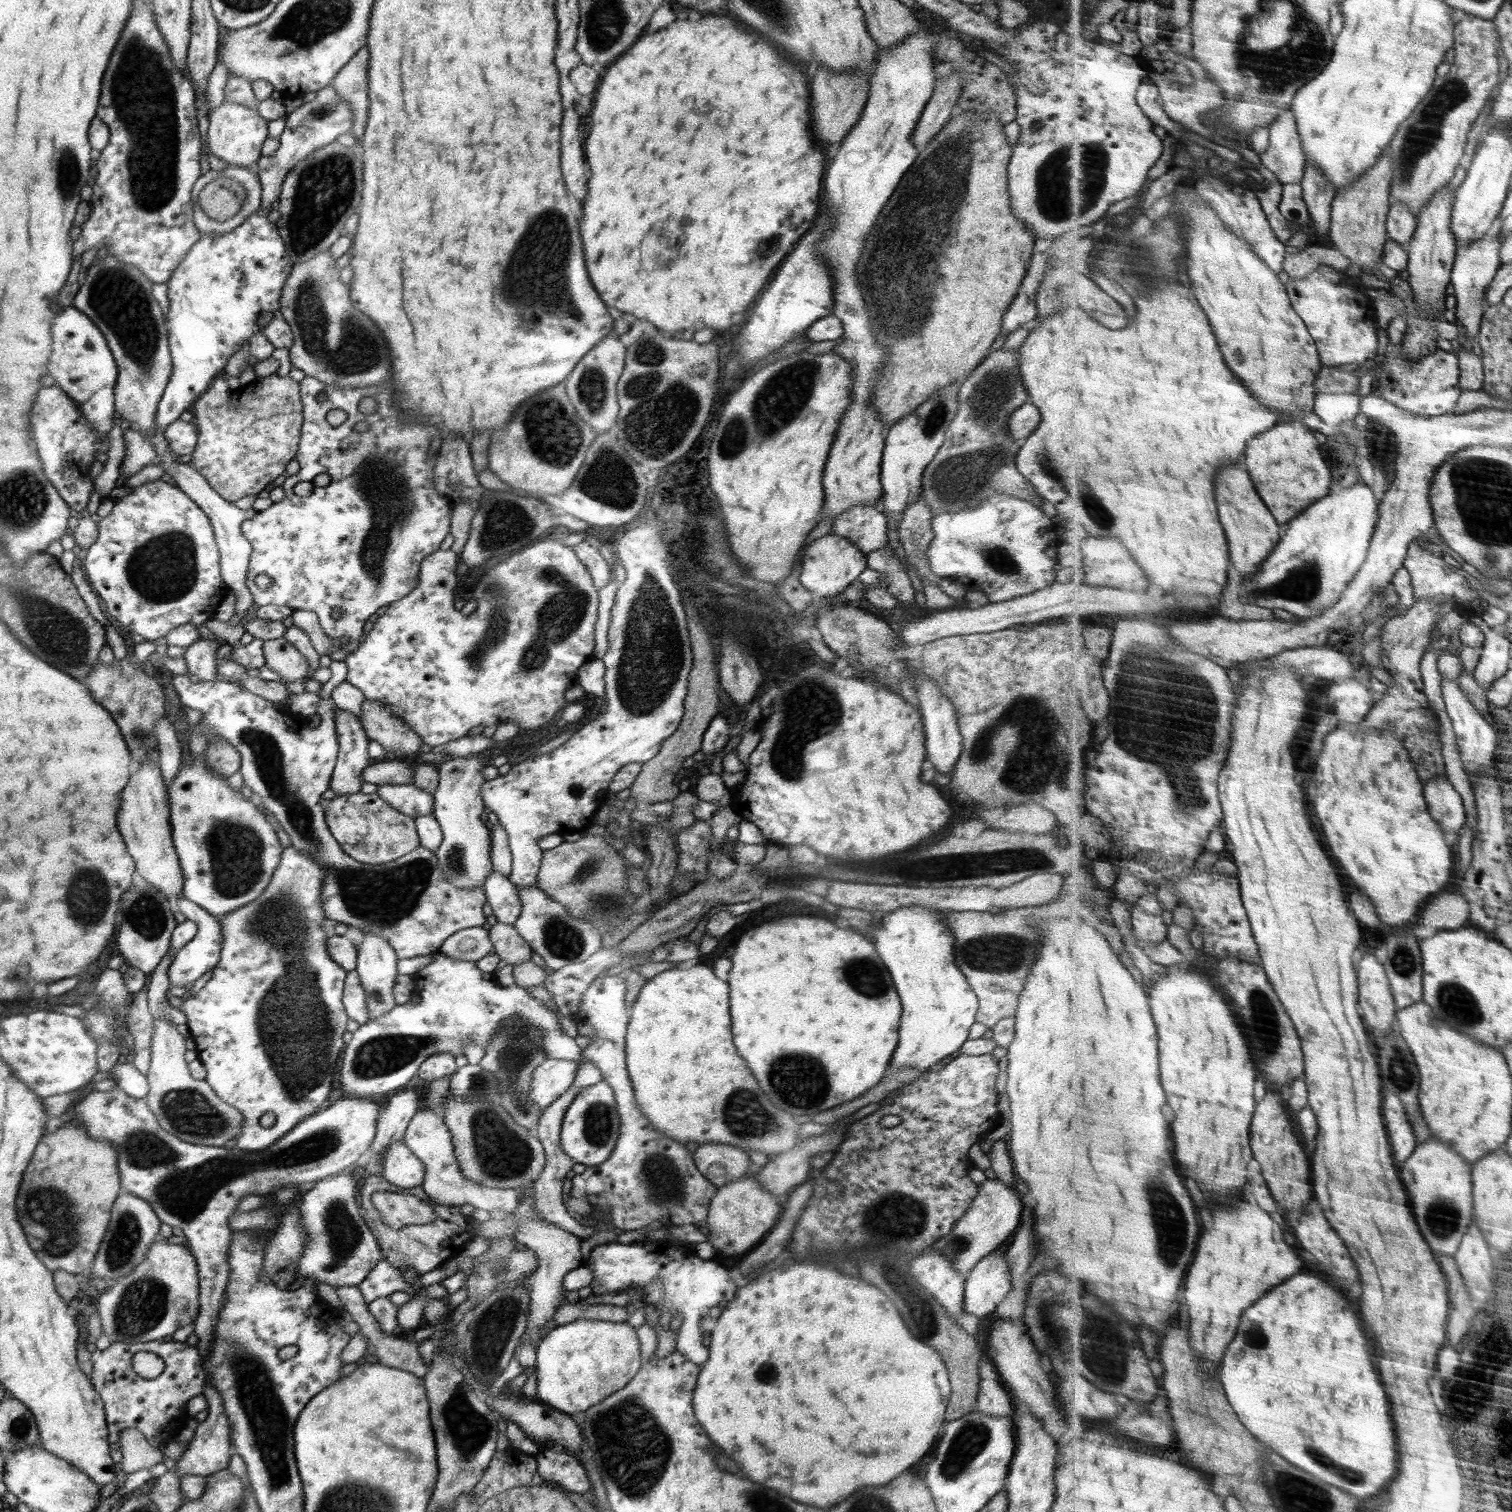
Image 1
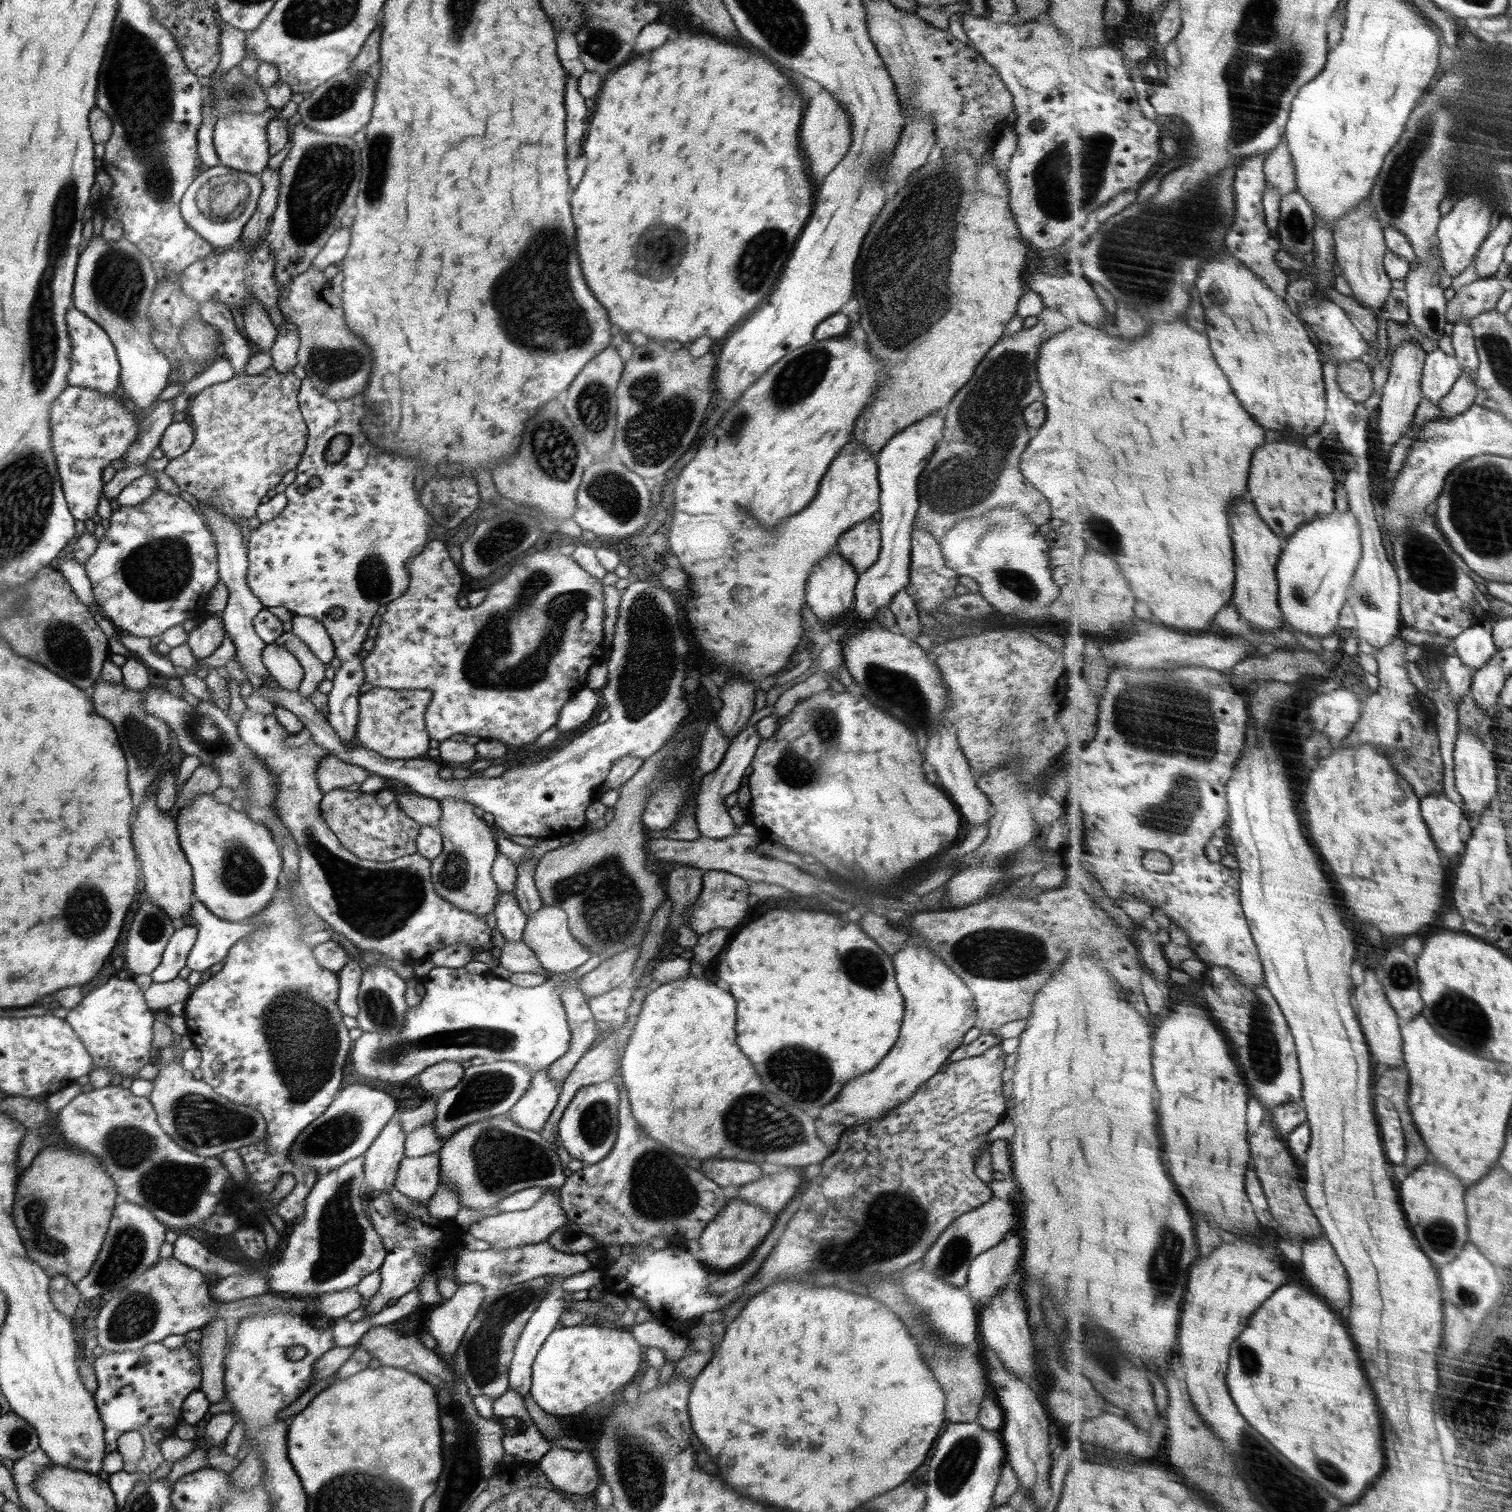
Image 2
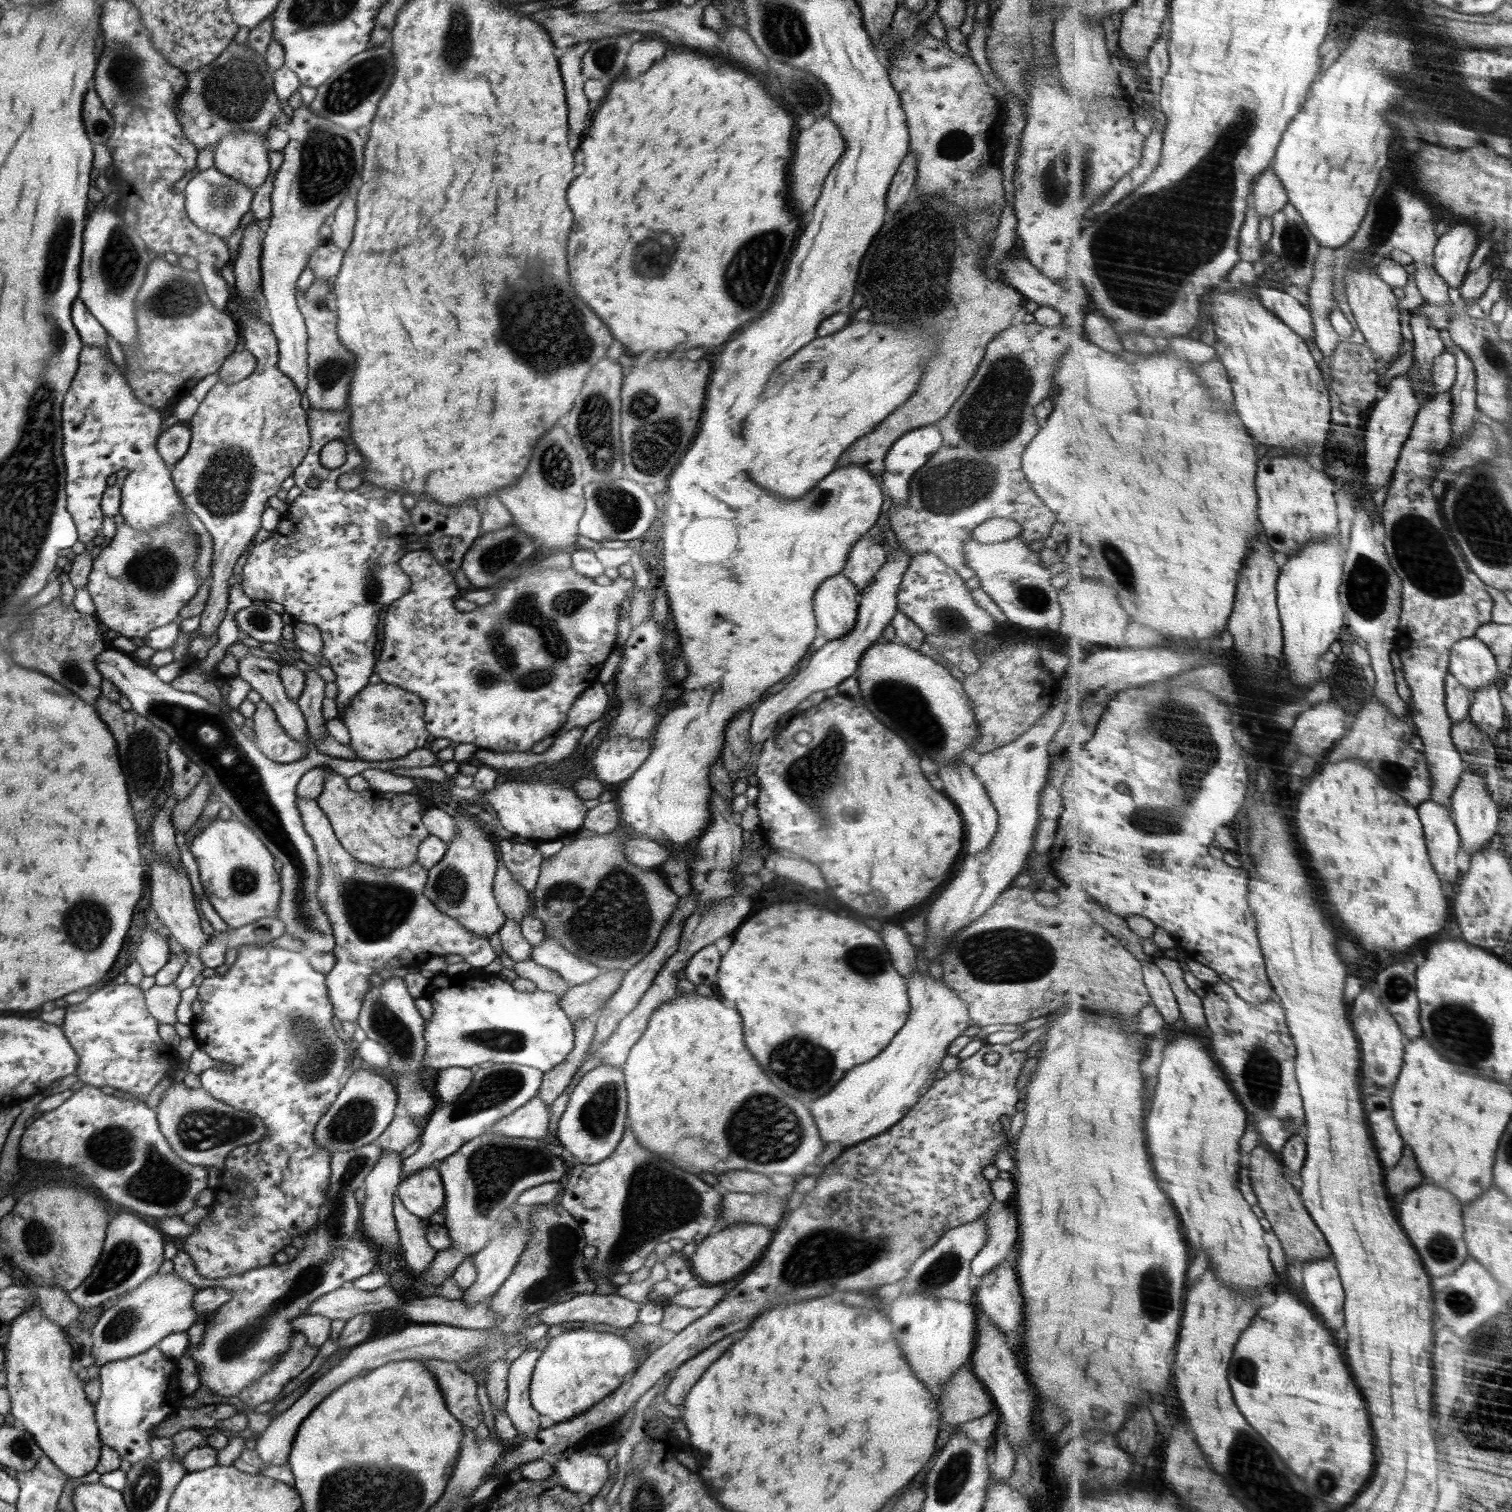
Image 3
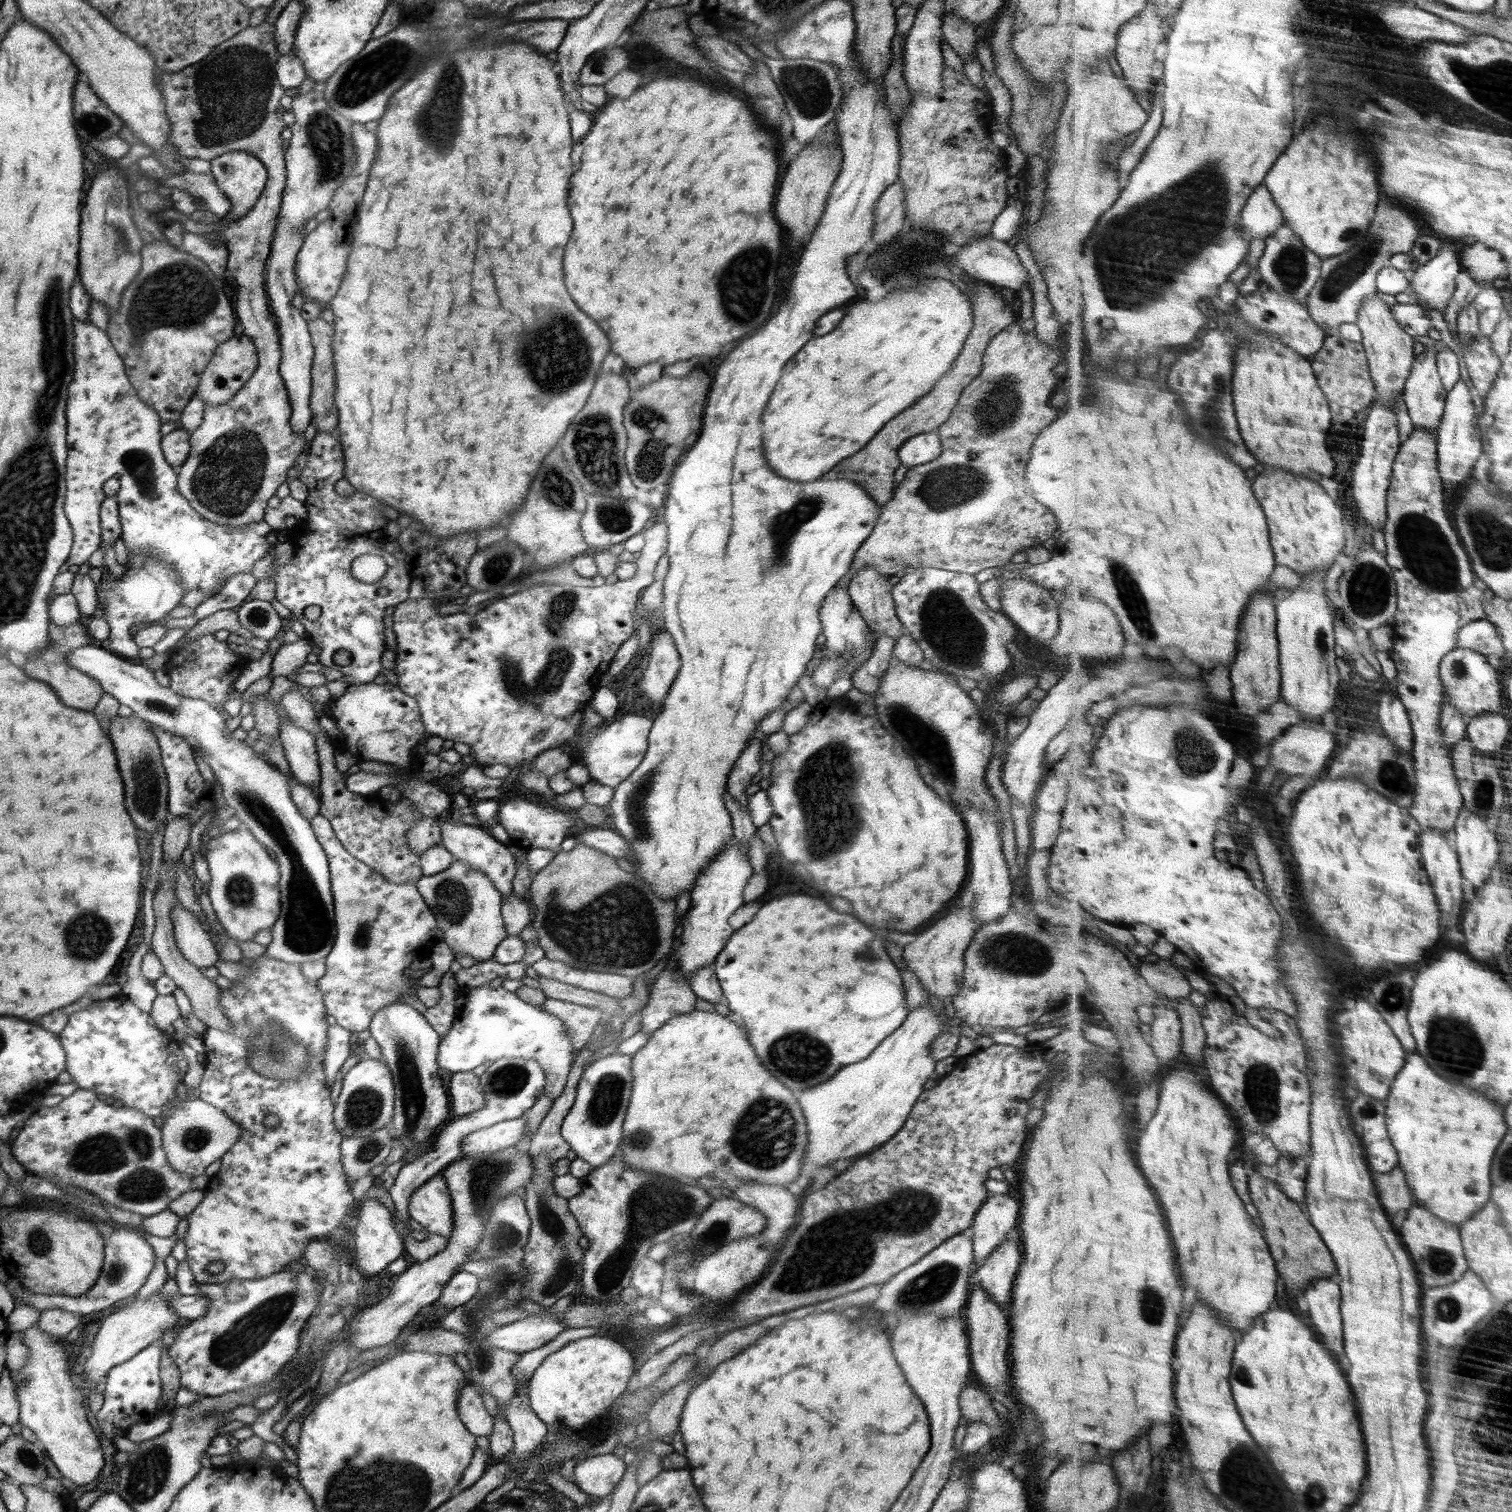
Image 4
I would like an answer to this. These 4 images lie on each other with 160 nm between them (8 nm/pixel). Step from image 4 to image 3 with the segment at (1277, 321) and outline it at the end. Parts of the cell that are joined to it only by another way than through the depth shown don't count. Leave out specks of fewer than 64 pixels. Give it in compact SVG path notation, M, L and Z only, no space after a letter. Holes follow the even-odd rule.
M1261 281L1258 293L1268 310L1275 312L1306 342L1312 339L1317 342L1315 316L1308 306L1302 304L1298 298L1294 298L1288 292L1272 287L1272 285L1263 284Z

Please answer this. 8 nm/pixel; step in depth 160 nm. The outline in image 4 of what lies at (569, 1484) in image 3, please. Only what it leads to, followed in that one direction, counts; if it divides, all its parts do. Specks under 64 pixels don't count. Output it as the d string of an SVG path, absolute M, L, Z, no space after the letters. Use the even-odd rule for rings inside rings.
M613 1453L600 1454L588 1457L574 1467L573 1482L586 1494L604 1498L611 1494L624 1474L622 1458Z

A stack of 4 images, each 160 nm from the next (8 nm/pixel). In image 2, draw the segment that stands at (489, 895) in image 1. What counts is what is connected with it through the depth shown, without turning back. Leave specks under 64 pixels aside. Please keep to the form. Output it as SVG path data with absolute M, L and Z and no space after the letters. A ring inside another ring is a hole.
M499 891L493 913L496 915L498 932L502 933L505 940L521 940L528 918L522 913L513 893Z

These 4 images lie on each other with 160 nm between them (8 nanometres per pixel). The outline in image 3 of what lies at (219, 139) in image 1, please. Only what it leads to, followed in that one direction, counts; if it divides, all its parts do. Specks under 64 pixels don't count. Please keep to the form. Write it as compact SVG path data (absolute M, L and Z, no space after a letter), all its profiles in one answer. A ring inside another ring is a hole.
M231 132L215 147L215 168L222 174L257 190L270 169L266 140L255 132Z

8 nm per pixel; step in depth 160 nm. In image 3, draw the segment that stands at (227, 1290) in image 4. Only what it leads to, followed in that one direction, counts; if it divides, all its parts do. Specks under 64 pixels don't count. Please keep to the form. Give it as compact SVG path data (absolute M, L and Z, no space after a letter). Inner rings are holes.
M370 1143L348 1152L331 1154L330 1168L332 1174L327 1200L324 1201L319 1210L319 1223L304 1235L305 1247L299 1250L300 1253L288 1263L273 1262L268 1266L253 1268L253 1270L247 1270L234 1276L204 1278L198 1274L190 1255L183 1248L178 1248L178 1252L172 1258L173 1272L182 1280L200 1289L219 1286L231 1290L229 1302L213 1311L204 1323L204 1340L196 1348L188 1350L188 1355L196 1363L198 1376L200 1376L200 1388L206 1388L218 1397L238 1396L238 1393L244 1391L244 1388L248 1388L260 1377L264 1377L280 1361L280 1357L284 1356L286 1351L290 1351L290 1338L292 1338L292 1333L295 1332L292 1328L293 1322L290 1320L305 1314L305 1310L309 1307L308 1304L314 1302L316 1298L320 1298L323 1294L342 1286L351 1285L356 1278L372 1272L372 1268L378 1262L376 1258L381 1255L381 1249L370 1241L363 1232L361 1207L354 1197L354 1192L358 1188L363 1188L364 1179L380 1157L381 1148L376 1143Z

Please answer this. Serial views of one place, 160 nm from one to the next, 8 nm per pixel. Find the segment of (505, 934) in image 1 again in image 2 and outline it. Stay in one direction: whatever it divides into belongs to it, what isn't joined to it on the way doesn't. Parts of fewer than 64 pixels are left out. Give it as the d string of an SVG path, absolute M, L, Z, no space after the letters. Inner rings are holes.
M506 940L501 949L500 965L512 973L532 972L545 976L545 969L536 958L535 952L521 940L512 942Z

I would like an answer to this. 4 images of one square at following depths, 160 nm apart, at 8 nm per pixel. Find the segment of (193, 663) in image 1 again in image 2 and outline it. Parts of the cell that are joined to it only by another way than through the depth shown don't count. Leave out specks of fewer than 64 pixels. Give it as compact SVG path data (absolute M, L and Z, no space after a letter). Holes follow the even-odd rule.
M210 613L207 618L199 620L194 629L189 632L187 643L196 659L208 658L220 647L224 635L220 613Z

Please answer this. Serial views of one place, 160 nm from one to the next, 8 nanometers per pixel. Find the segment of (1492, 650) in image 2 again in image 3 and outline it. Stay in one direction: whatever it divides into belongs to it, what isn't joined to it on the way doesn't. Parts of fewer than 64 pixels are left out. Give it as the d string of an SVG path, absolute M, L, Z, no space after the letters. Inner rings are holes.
M1471 636L1453 648L1450 671L1474 695L1485 686L1496 684L1498 657L1488 643Z

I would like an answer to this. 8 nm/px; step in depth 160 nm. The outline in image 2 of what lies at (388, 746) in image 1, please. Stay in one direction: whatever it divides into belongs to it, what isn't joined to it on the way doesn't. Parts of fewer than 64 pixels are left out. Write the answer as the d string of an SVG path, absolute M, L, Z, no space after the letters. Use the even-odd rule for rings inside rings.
M373 687L359 698L355 735L360 747L375 750L393 759L426 757L431 740L425 727L425 710L431 700L429 690L392 690Z

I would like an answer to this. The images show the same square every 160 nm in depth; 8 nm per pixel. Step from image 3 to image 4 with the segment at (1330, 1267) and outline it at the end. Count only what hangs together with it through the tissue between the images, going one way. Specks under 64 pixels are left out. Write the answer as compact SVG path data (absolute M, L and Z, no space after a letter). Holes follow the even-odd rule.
M1337 1272L1332 1278L1321 1278L1306 1291L1312 1322L1324 1336L1328 1348L1336 1350L1340 1360L1346 1358L1344 1348L1343 1292L1340 1290L1342 1278Z

